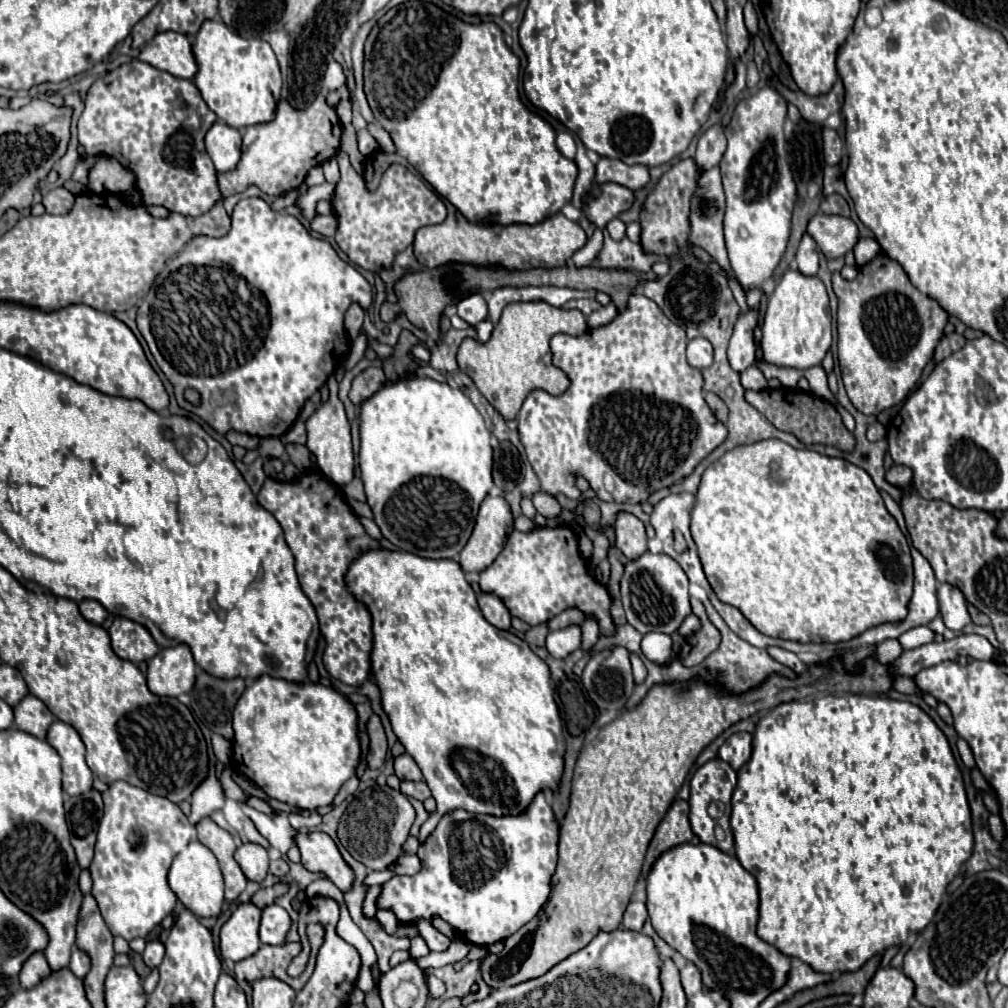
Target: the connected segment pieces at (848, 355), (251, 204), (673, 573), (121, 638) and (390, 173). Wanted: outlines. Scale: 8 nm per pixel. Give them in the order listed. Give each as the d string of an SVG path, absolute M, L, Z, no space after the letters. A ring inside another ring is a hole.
M879 253L873 261L863 265L853 281L845 281L839 271L833 273L831 281L833 291L839 299L837 347L845 391L855 409L865 415L877 415L879 411L901 403L911 393L923 373L923 367L931 361L937 341L943 337L947 313L933 299L919 293L907 279L901 265L897 261L891 261L885 253Z
M249 197L249 199L241 199L235 205L233 215L231 215L231 231L225 237L219 237L219 239L205 237L205 235L193 237L185 245L185 249L165 265L165 269L155 277L149 293L143 297L137 309L137 327L143 339L147 341L159 369L171 381L179 407L201 417L211 429L215 429L221 435L225 435L229 429L235 429L235 431L241 431L241 433L245 431L247 435L255 435L255 437L281 437L295 423L303 403L335 373L337 365L345 363L351 341L347 337L343 319L345 319L349 305L357 302L363 309L367 309L371 305L372 298L372 287L367 283L367 279L357 269L353 269L349 263L345 263L335 253L335 249L329 245L327 239L315 239L297 217L273 211L269 203L265 203L261 197ZM187 387L193 387L201 393L201 399L203 399L201 407L193 407L183 399L183 389Z
M647 551L639 559L629 561L625 565L625 573L621 579L621 601L625 607L627 623L633 625L643 635L649 631L659 631L659 633L677 631L681 621L691 613L687 587L689 579L685 571L677 561L673 561L665 553L653 555Z
M117 617L109 627L109 637L111 633L113 633L115 655L131 663L149 661L159 651L159 645L153 641L151 633L143 625L131 619Z
M339 151L335 159L340 169L333 199L333 209L339 221L335 241L355 265L361 265L369 271L381 271L383 265L391 265L397 251L413 245L421 227L439 225L445 221L447 209L443 201L423 183L419 175L411 173L407 167L391 165L383 174L377 191L371 193L363 179L353 171L345 151Z

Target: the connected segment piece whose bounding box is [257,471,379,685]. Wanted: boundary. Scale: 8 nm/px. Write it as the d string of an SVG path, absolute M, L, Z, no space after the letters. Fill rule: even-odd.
M319 471L303 473L303 477L299 481L267 479L263 489L259 491L257 499L259 499L261 507L265 507L279 521L279 525L283 527L283 533L285 533L285 541L287 541L289 549L293 551L295 571L299 577L301 589L311 599L311 603L317 611L317 617L319 617L321 633L327 641L327 647L323 651L325 669L335 679L339 679L347 685L361 685L369 677L369 649L371 649L371 639L373 639L371 617L369 617L369 611L365 609L365 605L355 601L353 595L345 589L343 575L345 575L345 569L349 567L349 561L353 561L365 549L379 547L379 543L365 533L363 525L357 521L351 507L347 505L341 487L335 483L329 483L329 479Z

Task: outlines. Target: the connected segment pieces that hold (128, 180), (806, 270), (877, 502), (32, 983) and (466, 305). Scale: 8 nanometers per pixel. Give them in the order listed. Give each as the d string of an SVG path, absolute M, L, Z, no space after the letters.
M97 157L89 169L87 189L93 193L127 193L133 189L133 173L123 169L113 157Z
M803 235L801 245L797 249L797 269L803 275L817 275L817 271L819 271L817 245L809 235Z
M769 439L753 445L739 445L737 449L727 451L719 461L715 461L701 477L701 485L697 491L697 505L691 517L691 535L699 549L699 559L703 563L703 571L707 581L711 583L717 597L737 607L745 619L761 633L777 639L789 639L797 643L841 643L851 641L863 631L883 625L883 623L901 623L907 617L909 601L913 597L913 557L905 535L901 533L897 521L889 515L879 495L879 489L873 485L869 473L845 459L825 457L811 449L793 449L791 445Z
M35 953L33 957L29 957L29 961L23 965L21 975L19 975L19 987L21 989L33 989L37 987L43 979L47 979L51 973L45 955L43 953Z
M469 295L457 301L455 307L457 307L457 315L469 325L477 325L479 321L487 319L487 303L481 295Z

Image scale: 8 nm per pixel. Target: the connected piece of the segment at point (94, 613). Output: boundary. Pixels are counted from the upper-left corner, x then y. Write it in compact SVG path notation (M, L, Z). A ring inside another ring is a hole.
M85 599L85 601L79 603L79 611L81 611L81 615L83 615L87 621L91 621L91 623L95 623L95 625L101 625L101 623L105 621L105 617L107 617L107 609L105 609L101 603L89 601L89 599Z

